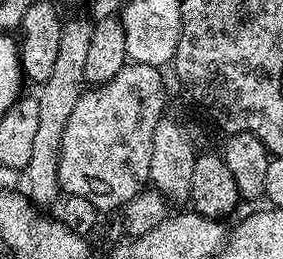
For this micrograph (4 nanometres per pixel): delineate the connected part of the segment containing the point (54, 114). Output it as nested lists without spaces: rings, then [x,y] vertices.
[[[76,18],[73,22],[70,20],[64,22],[64,27],[62,28],[62,40],[60,42],[60,46],[58,47],[58,57],[56,62],[54,63],[54,69],[50,75],[50,80],[46,80],[39,87],[38,91],[38,128],[36,129],[36,133],[34,135],[34,144],[32,145],[31,155],[30,155],[30,164],[26,164],[23,170],[19,171],[18,174],[18,190],[19,193],[23,194],[25,198],[31,200],[33,207],[36,208],[45,208],[44,206],[52,206],[55,207],[57,203],[61,201],[62,191],[60,189],[60,181],[58,180],[58,160],[60,159],[60,149],[62,148],[62,132],[66,132],[66,124],[70,121],[70,112],[74,112],[74,104],[78,104],[78,100],[80,99],[80,95],[84,93],[86,89],[86,81],[84,79],[85,73],[85,61],[86,55],[89,51],[91,32],[93,28],[93,23],[91,21],[84,18]]]

